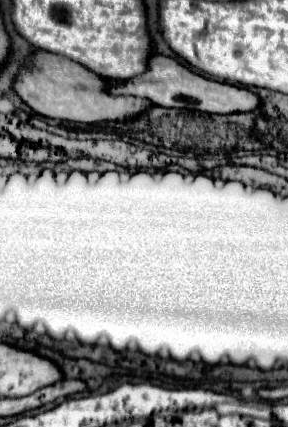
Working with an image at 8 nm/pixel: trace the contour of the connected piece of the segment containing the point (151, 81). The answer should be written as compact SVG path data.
M160 54L150 58L148 70L144 74L128 80L124 86L118 86L114 90L114 94L146 98L146 100L152 100L154 104L166 106L166 108L186 108L186 110L198 110L198 112L210 112L210 114L236 114L236 112L254 110L254 106L258 106L258 96L254 92L250 92L248 88L204 78L204 76L188 70L178 60L166 58Z

